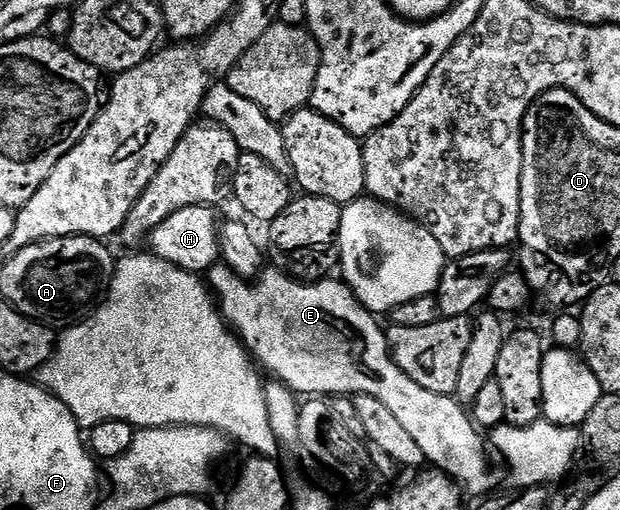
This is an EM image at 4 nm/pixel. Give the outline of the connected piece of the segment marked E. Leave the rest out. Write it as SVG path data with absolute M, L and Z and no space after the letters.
M220 262L206 273L205 280L230 331L239 337L254 363L264 373L271 372L267 374L286 384L292 392L307 398L377 398L377 402L384 404L397 417L397 422L405 426L405 431L417 441L417 446L421 446L421 454L428 465L456 481L475 480L482 474L483 440L479 437L480 429L471 419L468 409L454 396L433 394L433 390L417 386L417 382L413 382L413 378L409 378L409 374L397 366L387 346L386 331L382 327L379 329L379 324L375 321L378 319L359 303L354 292L342 279L324 278L318 282L300 282L290 279L281 271L264 270L251 283L241 279Z

